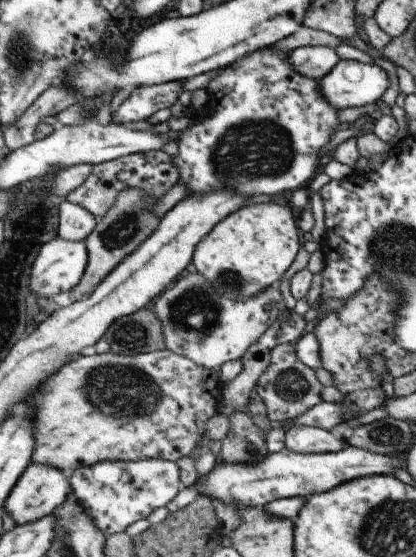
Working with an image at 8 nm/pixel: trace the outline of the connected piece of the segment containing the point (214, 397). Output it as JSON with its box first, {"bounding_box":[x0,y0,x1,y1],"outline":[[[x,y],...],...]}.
{"bounding_box":[32,350,224,472],"outline":[[[160,350],[138,355],[127,356],[114,352],[99,353],[90,357],[78,357],[65,365],[57,374],[51,376],[43,382],[41,393],[37,393],[37,409],[40,410],[37,415],[37,449],[33,453],[32,464],[53,465],[57,469],[70,469],[74,472],[83,467],[90,467],[103,461],[141,461],[141,459],[162,459],[168,461],[179,461],[182,457],[187,457],[193,453],[193,449],[205,433],[208,432],[208,423],[218,414],[221,403],[224,400],[224,379],[221,378],[221,367],[219,369],[206,369],[198,365],[190,358],[178,355],[170,350]]]}

